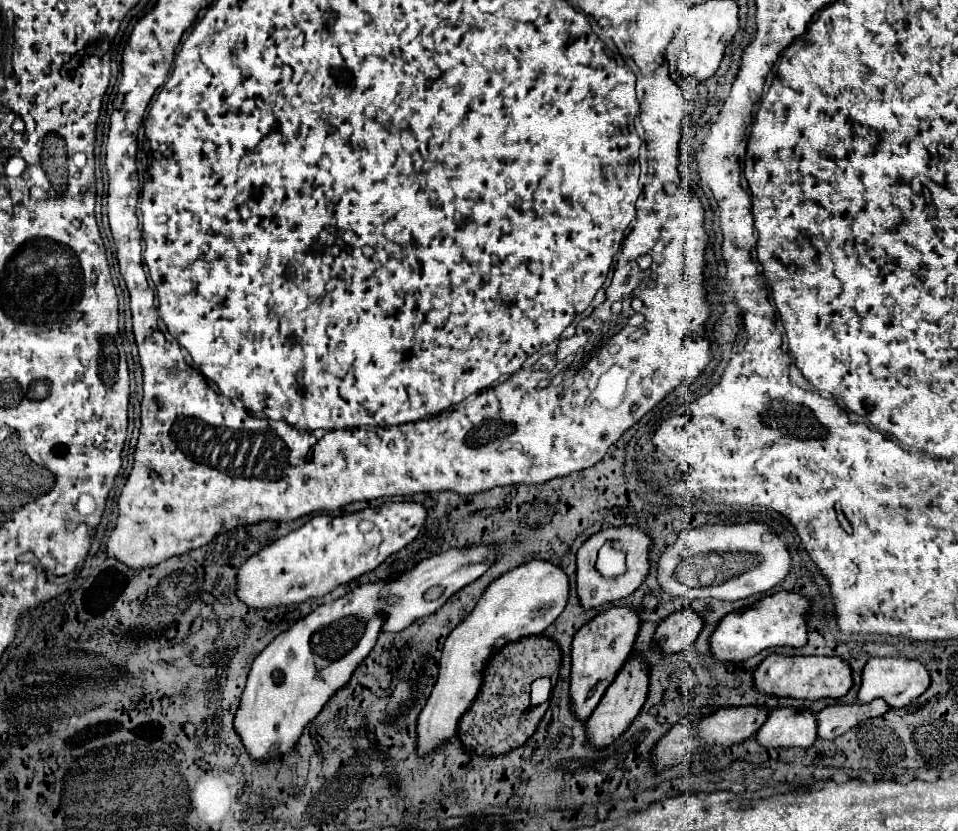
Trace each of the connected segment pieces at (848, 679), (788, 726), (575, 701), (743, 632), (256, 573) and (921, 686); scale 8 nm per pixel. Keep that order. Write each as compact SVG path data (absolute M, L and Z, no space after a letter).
M770 654L760 662L754 672L754 690L774 698L796 698L796 700L822 700L842 698L852 686L852 672L840 658L826 656L784 656Z
M778 708L758 730L756 740L764 748L810 748L816 740L816 718L810 712Z
M610 608L582 626L572 642L572 676L570 676L570 704L576 720L588 720L598 706L606 688L614 682L622 666L626 664L634 638L638 634L640 620L632 608Z
M778 592L760 598L756 604L726 614L710 636L710 652L716 662L742 662L766 648L790 646L798 648L806 644L806 622L804 614L808 610L808 600L794 592Z
M392 502L392 504L384 504L378 510L366 508L366 510L346 514L346 516L336 516L336 518L332 518L328 514L314 516L302 528L292 530L290 534L278 538L276 542L262 548L258 554L246 558L246 564L238 566L236 596L246 606L256 608L256 610L270 610L270 608L278 608L278 606L300 604L310 598L320 598L320 596L332 592L336 586L346 584L362 574L378 568L388 556L392 556L394 552L408 546L424 528L424 520L426 520L426 508L422 504L412 504L412 502Z
M870 658L862 670L862 684L858 690L858 702L868 704L874 698L882 698L890 708L904 708L916 700L930 684L930 676L920 662L898 658Z

